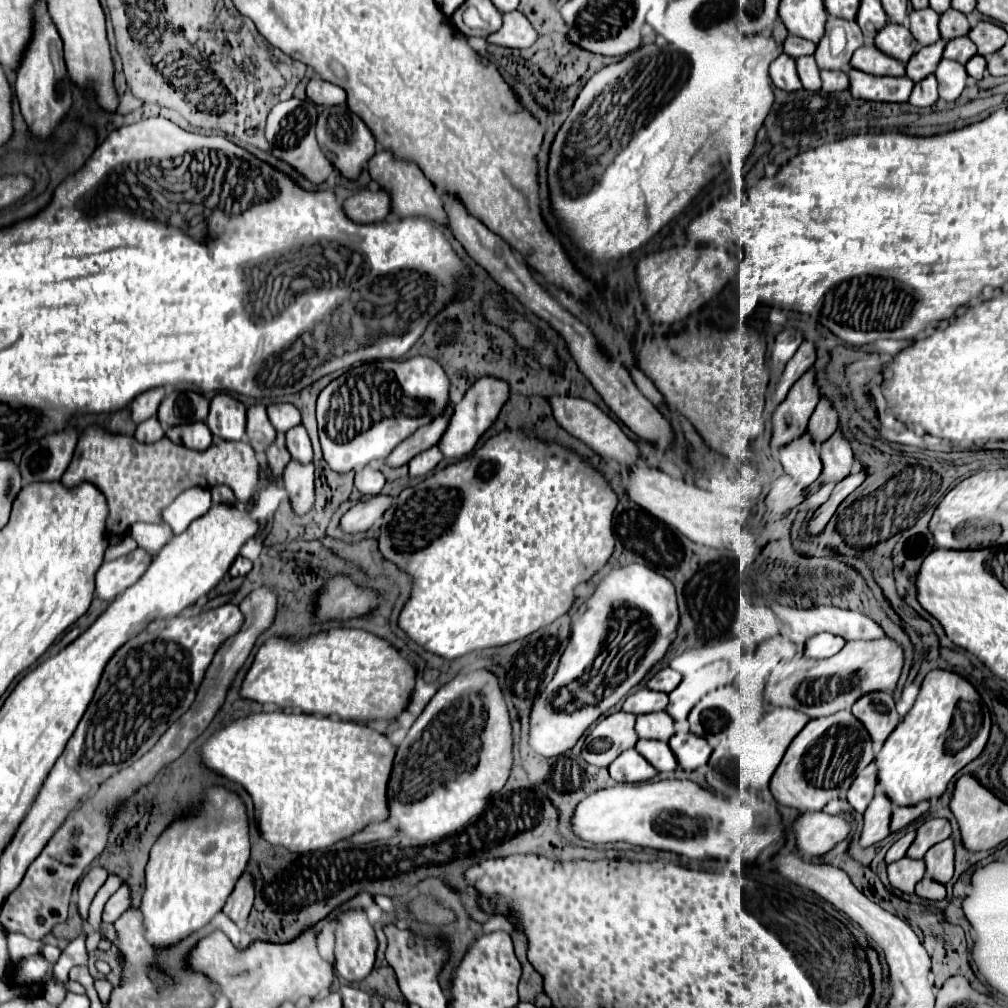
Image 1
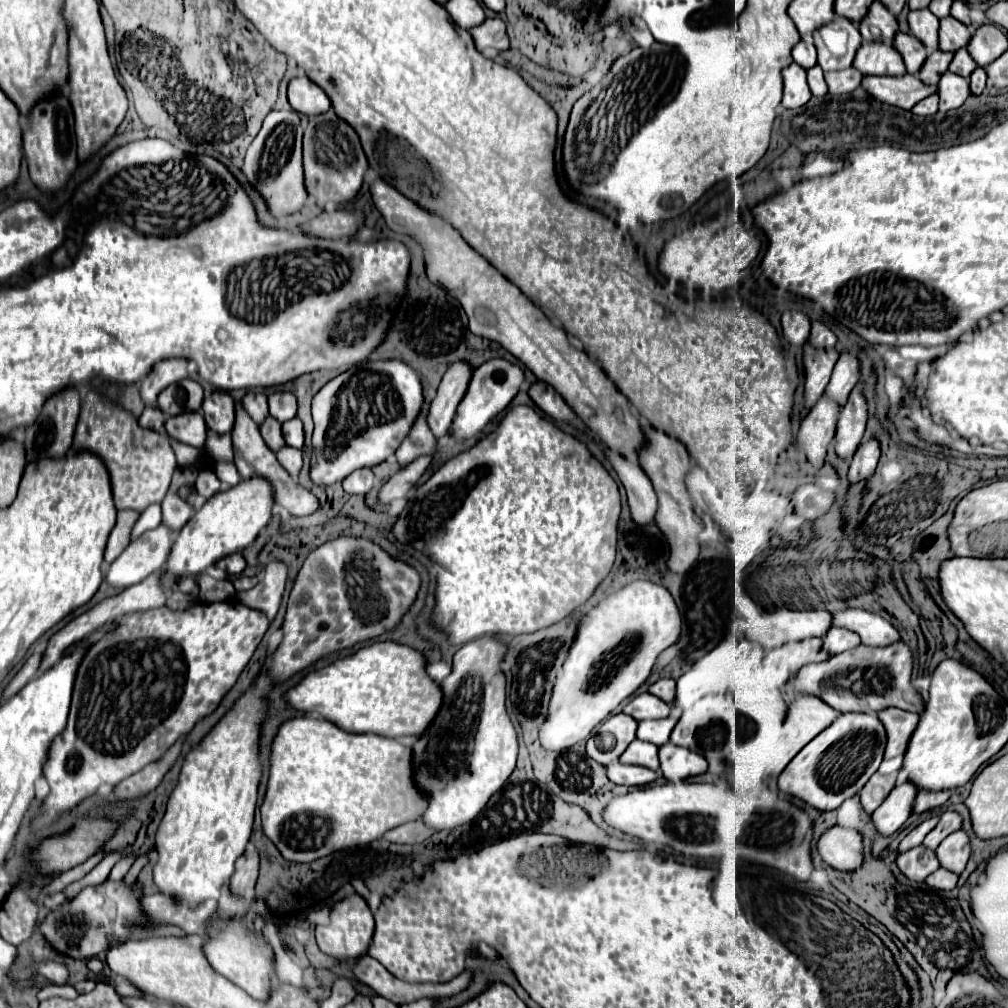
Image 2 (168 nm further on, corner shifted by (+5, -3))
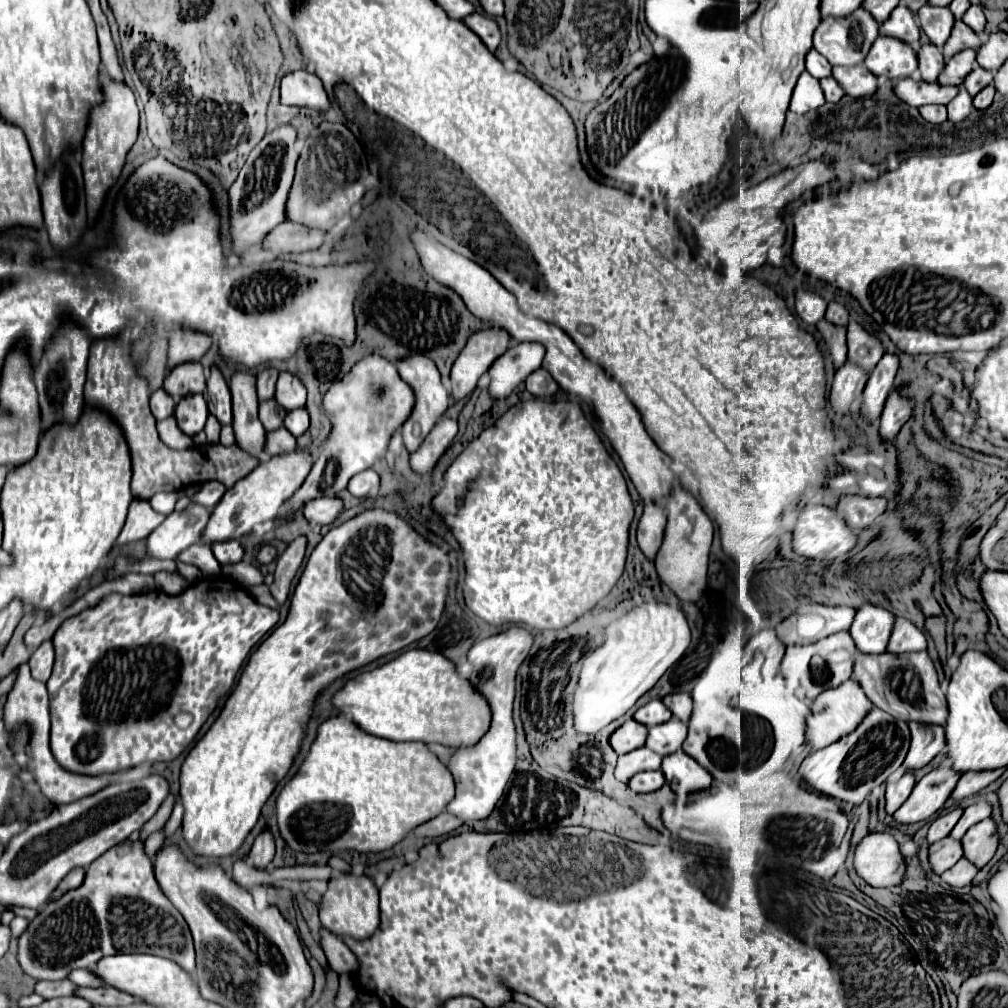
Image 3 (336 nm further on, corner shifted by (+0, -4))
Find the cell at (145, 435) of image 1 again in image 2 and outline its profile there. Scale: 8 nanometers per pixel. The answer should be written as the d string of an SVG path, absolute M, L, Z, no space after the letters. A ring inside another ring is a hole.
M149 405L143 411L143 415L139 417L139 425L147 427L147 429L153 429L153 431L159 431L165 425L165 413L157 405Z

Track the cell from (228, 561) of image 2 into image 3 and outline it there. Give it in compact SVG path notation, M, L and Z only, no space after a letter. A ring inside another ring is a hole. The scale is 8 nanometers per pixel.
M236 540L214 544L212 552L220 564L236 564L236 562L242 562L242 558L244 558L244 550L242 550L240 542L236 542Z

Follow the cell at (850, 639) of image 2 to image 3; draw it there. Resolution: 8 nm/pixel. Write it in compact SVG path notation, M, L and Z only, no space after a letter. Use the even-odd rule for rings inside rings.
M864 604L862 608L858 608L854 622L848 630L850 636L854 638L858 652L868 652L868 654L884 652L890 638L892 622L894 614L890 614L880 606Z

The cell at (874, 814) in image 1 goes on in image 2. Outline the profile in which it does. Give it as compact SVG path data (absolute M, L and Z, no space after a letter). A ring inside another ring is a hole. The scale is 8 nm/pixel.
M911 781L897 785L873 813L873 823L881 835L893 835L911 815L919 787Z

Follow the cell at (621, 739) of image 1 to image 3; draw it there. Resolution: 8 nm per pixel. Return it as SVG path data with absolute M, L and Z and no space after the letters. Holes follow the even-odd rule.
M630 718L610 734L608 742L616 754L626 754L630 750L636 750L646 742L646 726Z

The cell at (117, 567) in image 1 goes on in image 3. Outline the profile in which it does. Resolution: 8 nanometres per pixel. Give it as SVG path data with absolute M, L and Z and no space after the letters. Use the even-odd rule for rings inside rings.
M188 506L182 512L172 512L146 538L146 556L156 560L174 560L182 550L196 544L206 526L210 510L202 506Z

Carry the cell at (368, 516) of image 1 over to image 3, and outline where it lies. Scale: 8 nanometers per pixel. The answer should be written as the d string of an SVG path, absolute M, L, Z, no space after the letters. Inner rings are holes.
M442 418L434 426L434 430L428 434L428 438L422 442L418 452L414 452L410 456L412 470L420 476L428 474L434 468L434 464L438 462L438 458L444 454L444 450L450 446L456 432L458 432L458 422L452 418Z

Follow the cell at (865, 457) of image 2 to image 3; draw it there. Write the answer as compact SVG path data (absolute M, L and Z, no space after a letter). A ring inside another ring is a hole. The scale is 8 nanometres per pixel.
M892 392L886 400L886 406L880 416L880 428L878 428L880 440L882 442L894 440L894 436L898 434L902 424L908 422L910 414L912 414L912 402L900 398L898 392Z

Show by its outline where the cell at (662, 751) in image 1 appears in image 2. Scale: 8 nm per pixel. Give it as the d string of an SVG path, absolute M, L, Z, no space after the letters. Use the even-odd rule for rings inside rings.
M635 739L625 753L619 757L619 763L623 765L641 765L647 769L653 769L659 773L659 757L657 757L657 747L645 741Z

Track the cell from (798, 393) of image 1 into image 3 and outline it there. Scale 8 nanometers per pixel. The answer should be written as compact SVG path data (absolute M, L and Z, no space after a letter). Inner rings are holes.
M820 320L816 328L828 346L828 354L830 354L834 370L838 370L846 362L846 328L832 326L826 320Z

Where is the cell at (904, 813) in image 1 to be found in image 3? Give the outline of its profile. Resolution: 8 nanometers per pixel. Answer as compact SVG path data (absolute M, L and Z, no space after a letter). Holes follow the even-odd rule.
M988 770L988 772L976 772L976 774L964 774L958 784L954 786L950 800L962 800L968 798L972 794L976 794L978 790L982 790L984 786L988 786L990 782L994 782L1004 770Z

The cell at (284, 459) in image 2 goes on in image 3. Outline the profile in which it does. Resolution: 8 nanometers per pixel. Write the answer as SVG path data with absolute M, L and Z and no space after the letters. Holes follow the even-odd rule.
M274 430L266 434L266 456L282 456L282 454L290 454L294 452L296 446L296 438L286 430Z

